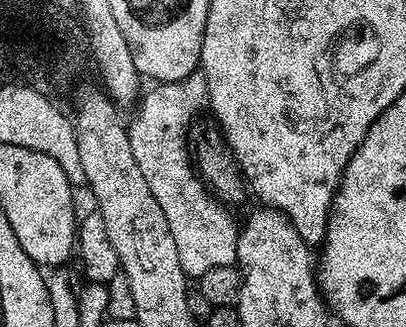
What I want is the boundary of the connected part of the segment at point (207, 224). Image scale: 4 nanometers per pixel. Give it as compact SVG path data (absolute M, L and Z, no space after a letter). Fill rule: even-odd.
M199 69L180 81L151 87L154 88L147 90L137 104L138 116L128 123L132 157L136 157L136 165L140 165L140 173L144 173L148 189L152 189L152 197L156 197L164 211L164 221L168 221L168 229L176 241L176 253L180 253L180 265L187 277L200 277L212 269L235 266L239 224L236 219L234 223L226 212L229 210L196 174L188 146L188 128L195 122L194 114L208 103L208 81Z

